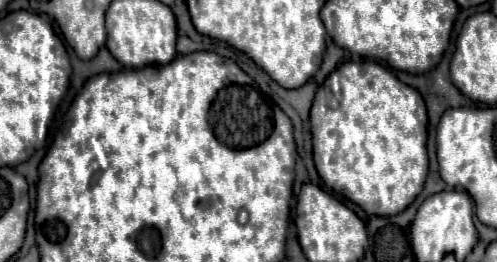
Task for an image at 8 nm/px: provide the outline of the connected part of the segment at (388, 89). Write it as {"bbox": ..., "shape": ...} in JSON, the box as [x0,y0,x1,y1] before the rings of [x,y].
{"bbox":[312,62,428,216],"shape":[[[346,62],[338,66],[316,92],[312,110],[313,159],[322,182],[358,204],[366,214],[394,216],[406,210],[414,198],[422,192],[428,176],[428,154],[426,154],[426,106],[422,96],[402,84],[392,72],[376,62]]]}

